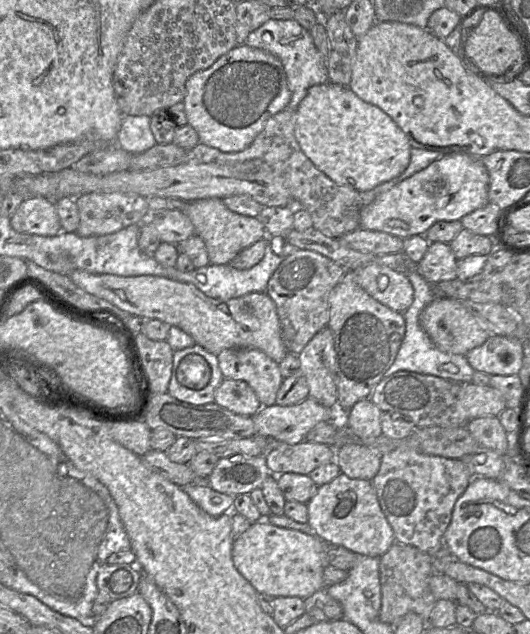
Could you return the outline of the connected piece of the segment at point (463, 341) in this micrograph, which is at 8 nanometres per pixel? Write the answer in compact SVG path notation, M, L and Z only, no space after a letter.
M436 297L427 305L420 313L419 324L440 350L451 354L466 355L491 335L459 301L447 297Z

